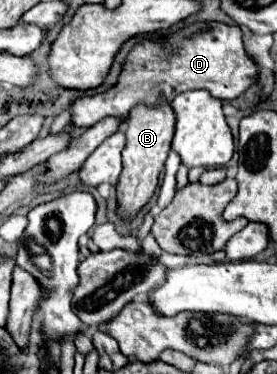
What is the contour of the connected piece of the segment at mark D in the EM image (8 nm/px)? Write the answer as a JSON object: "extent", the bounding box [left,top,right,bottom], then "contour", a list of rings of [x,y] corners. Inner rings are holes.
{"extent":[71,23,257,127],"contour":[[[193,23],[183,31],[177,31],[163,43],[143,41],[127,57],[127,65],[119,77],[119,83],[105,93],[83,95],[71,103],[71,125],[93,127],[105,117],[117,117],[125,121],[131,109],[139,103],[151,107],[153,99],[163,97],[167,103],[175,95],[205,89],[213,97],[227,101],[241,95],[257,81],[257,65],[243,49],[243,35],[239,27],[225,23]],[[169,53],[169,55],[167,55]]]}

